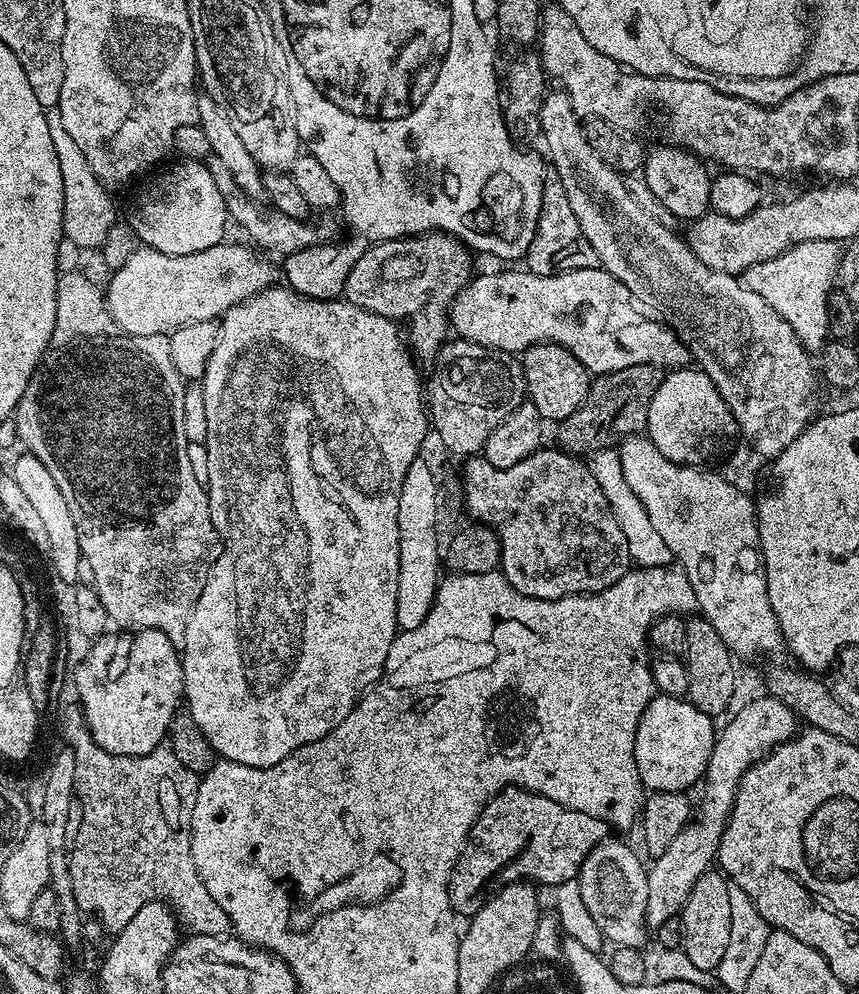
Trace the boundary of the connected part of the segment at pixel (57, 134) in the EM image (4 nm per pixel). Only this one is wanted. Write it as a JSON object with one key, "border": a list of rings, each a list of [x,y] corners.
{"border":[[[59,111],[48,112],[50,138],[54,141],[54,154],[58,154],[58,170],[62,170],[62,194],[64,195],[64,236],[76,242],[83,250],[99,249],[106,238],[106,230],[117,219],[112,209],[112,200],[108,197],[109,189],[90,170],[86,154],[78,150],[74,138],[70,138],[66,126],[62,126]]]}

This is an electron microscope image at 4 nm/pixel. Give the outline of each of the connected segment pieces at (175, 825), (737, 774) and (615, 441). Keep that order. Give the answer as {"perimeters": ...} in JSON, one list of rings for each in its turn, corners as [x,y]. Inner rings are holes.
{"perimeters":[[[[75,707],[64,712],[64,740],[74,758],[75,799],[80,802],[80,829],[75,829],[69,872],[74,898],[84,914],[93,912],[109,934],[123,930],[126,922],[146,906],[159,900],[168,905],[177,921],[198,936],[224,936],[229,931],[228,915],[202,886],[192,857],[192,811],[200,781],[172,753],[171,747],[155,748],[145,756],[115,756],[102,750],[88,732],[83,715]]],[[[760,694],[757,700],[738,708],[731,713],[732,721],[721,732],[719,729],[715,737],[708,765],[704,767],[704,789],[700,792],[700,804],[698,800],[694,815],[674,838],[674,842],[666,846],[666,854],[655,857],[651,861],[652,868],[650,864],[647,869],[646,920],[649,929],[655,930],[664,920],[677,915],[683,909],[694,882],[698,882],[698,878],[702,878],[709,871],[711,864],[708,863],[717,859],[720,839],[736,807],[736,791],[740,789],[740,779],[754,764],[761,763],[769,752],[788,743],[797,735],[797,714],[778,698]]],[[[653,364],[626,366],[617,372],[605,372],[593,383],[588,399],[574,414],[555,425],[556,440],[564,452],[577,458],[587,452],[600,452],[603,448],[615,449],[625,440],[643,433],[648,426],[650,402],[658,390],[661,373]]]]}

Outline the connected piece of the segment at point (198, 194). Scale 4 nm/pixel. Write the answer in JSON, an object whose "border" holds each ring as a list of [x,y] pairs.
{"border":[[[189,158],[177,160],[177,164],[172,164],[169,168],[161,167],[153,180],[146,181],[137,190],[136,197],[132,200],[130,223],[143,247],[154,248],[162,253],[198,254],[198,250],[210,250],[210,246],[219,244],[225,239],[224,227],[230,224],[228,207],[222,193],[218,191],[218,185],[214,183],[207,163]]]}

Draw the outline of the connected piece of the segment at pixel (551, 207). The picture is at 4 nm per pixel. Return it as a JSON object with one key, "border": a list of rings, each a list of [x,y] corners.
{"border":[[[555,178],[543,181],[540,188],[540,213],[534,230],[534,238],[526,253],[527,271],[539,276],[556,276],[559,272],[573,272],[597,267],[594,246],[578,226],[578,218],[574,218],[574,209],[570,206],[570,198],[566,198],[566,190],[562,182]]]}

